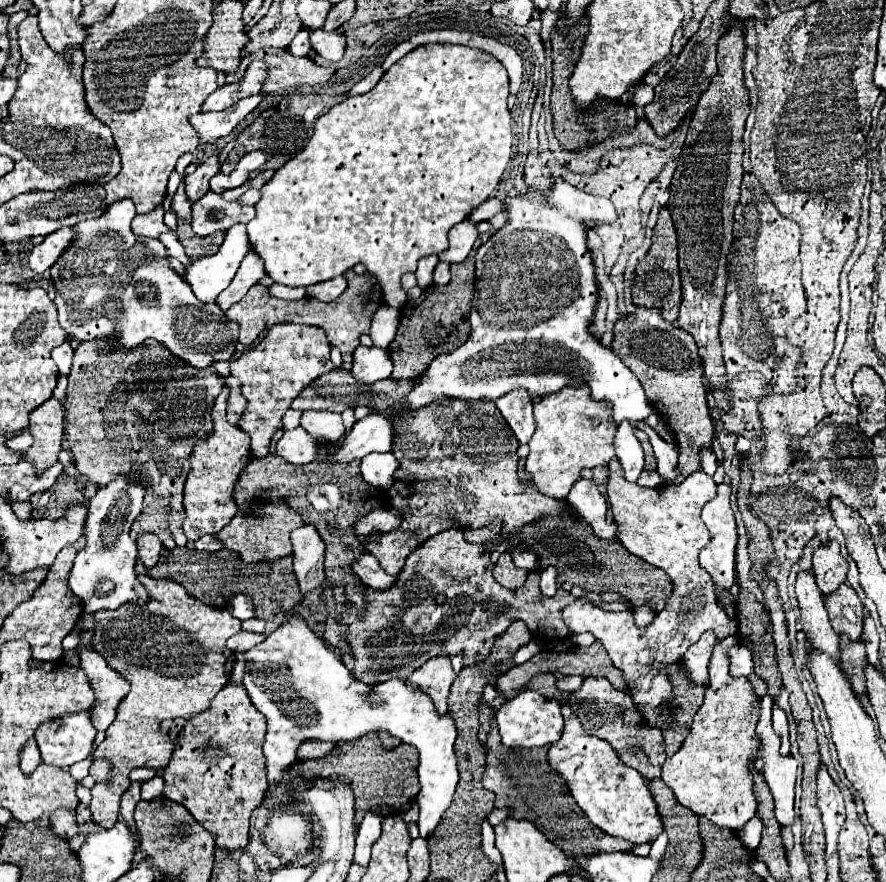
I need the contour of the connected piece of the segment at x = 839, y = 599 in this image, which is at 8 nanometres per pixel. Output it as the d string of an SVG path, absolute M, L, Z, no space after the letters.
M840 584L840 588L824 596L824 606L830 616L830 624L838 634L848 634L850 640L858 640L862 634L864 606L854 588Z

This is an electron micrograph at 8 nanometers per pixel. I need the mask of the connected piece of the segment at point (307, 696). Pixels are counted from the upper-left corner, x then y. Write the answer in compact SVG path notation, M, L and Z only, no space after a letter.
M292 616L264 642L246 652L244 688L258 712L268 718L264 756L268 760L268 782L282 780L282 772L296 762L296 748L304 740L356 740L368 732L384 730L390 736L412 744L420 752L420 836L428 838L450 806L459 780L454 740L454 718L440 716L432 700L394 678L376 686L356 680L326 642L308 628L304 620Z

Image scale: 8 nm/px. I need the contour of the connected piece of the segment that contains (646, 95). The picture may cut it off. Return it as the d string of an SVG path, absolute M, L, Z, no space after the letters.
M644 82L636 84L630 92L628 92L628 104L632 106L640 106L644 108L646 104L650 104L654 98L654 88L652 86L646 86Z

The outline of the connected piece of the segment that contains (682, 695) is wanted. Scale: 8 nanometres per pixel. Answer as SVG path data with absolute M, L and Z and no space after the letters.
M680 662L668 666L668 670L670 670L670 680L672 680L676 698L672 702L674 724L670 730L664 732L664 744L666 744L666 754L674 756L690 732L692 716L698 712L700 704L704 702L704 688L694 686L688 680Z

